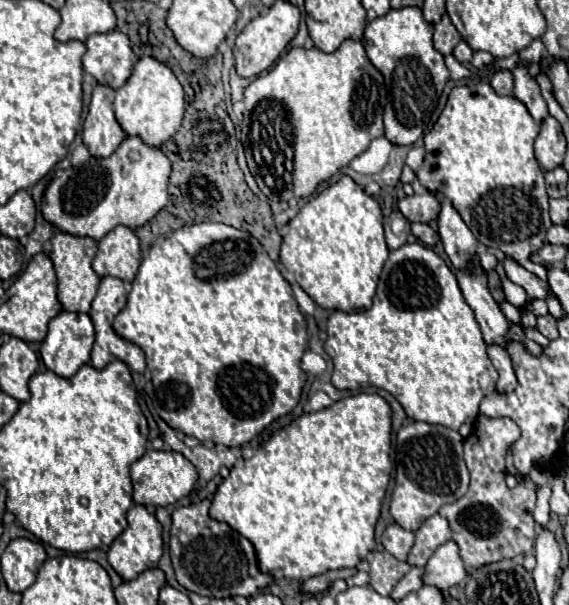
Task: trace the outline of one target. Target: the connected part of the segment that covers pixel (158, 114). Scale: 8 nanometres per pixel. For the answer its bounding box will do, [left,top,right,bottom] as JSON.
[114,56,184,148]

